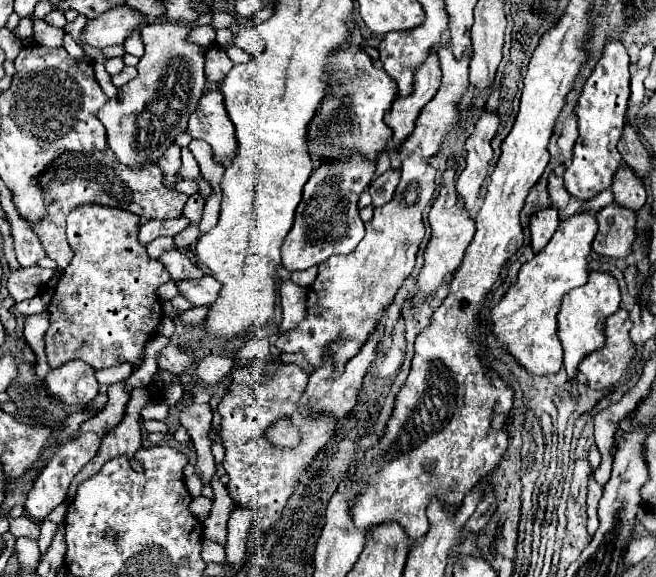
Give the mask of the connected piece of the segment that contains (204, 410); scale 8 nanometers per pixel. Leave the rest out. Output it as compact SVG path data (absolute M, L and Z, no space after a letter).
M189 404L181 410L181 424L189 430L189 436L195 444L197 452L197 468L203 472L213 470L213 454L211 454L211 408L209 404Z

